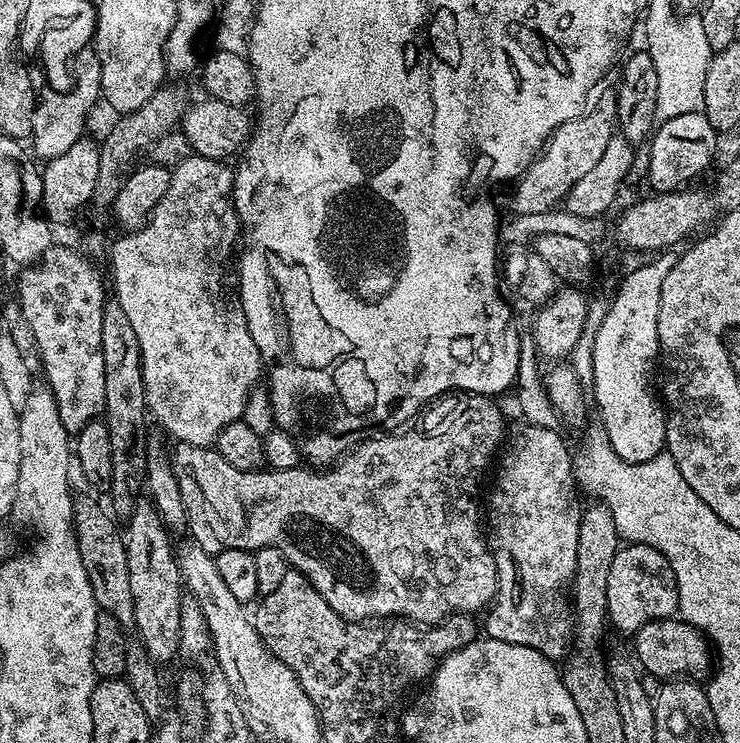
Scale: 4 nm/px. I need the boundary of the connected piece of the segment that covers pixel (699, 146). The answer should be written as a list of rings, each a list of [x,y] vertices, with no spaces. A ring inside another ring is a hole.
[[[702,111],[681,114],[676,118],[661,123],[651,133],[649,150],[649,170],[646,184],[653,193],[678,192],[691,185],[699,172],[704,172],[716,156],[718,133],[710,126]]]

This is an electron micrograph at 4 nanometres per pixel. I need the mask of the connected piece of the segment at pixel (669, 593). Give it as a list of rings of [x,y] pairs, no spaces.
[[[645,544],[623,545],[610,564],[606,586],[609,621],[633,635],[654,620],[671,619],[678,611],[677,579],[664,554]]]

